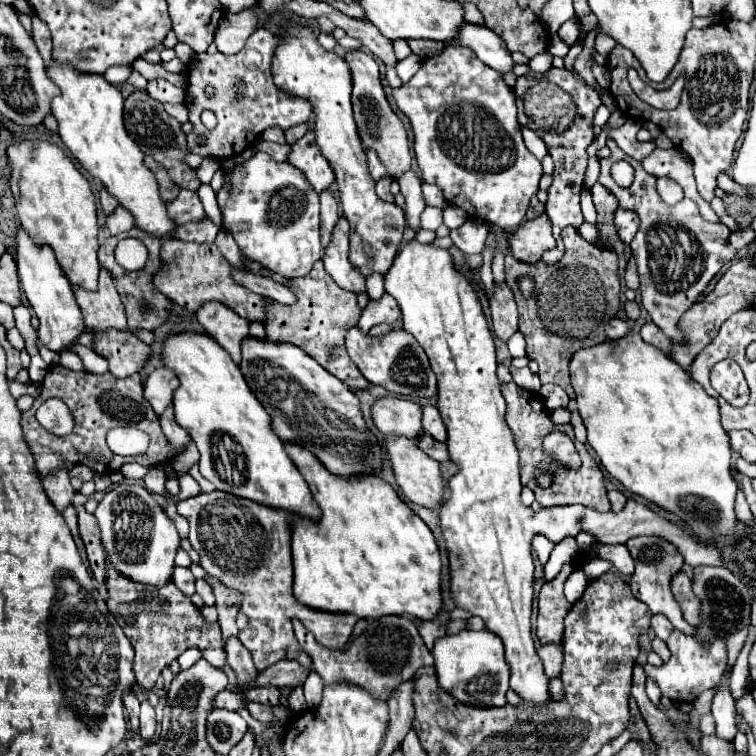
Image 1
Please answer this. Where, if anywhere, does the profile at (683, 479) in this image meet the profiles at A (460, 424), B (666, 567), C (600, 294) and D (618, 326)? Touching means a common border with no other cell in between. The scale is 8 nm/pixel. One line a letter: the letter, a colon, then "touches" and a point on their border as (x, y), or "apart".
A: touches (701, 540)
B: apart
C: touches (570, 361)
D: touches (617, 338)

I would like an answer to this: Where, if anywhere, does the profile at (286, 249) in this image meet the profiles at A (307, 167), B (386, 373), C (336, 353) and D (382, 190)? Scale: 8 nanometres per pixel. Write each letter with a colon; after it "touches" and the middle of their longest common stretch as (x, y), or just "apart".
A: touches (304, 174)
B: apart
C: touches (309, 272)
D: apart

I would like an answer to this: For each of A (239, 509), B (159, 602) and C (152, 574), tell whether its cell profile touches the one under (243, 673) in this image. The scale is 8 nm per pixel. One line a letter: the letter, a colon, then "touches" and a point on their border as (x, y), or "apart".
A: touches (249, 652)
B: touches (225, 651)
C: apart

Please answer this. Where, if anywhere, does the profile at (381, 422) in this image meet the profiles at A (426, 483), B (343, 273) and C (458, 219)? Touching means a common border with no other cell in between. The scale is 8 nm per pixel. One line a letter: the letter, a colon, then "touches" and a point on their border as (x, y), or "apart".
A: touches (399, 435)
B: apart
C: apart

